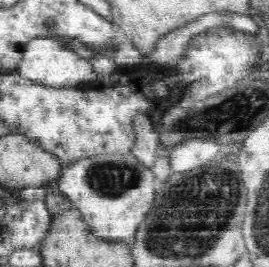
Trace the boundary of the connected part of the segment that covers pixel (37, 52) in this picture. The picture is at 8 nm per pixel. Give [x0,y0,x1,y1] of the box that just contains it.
[16,36,96,88]

